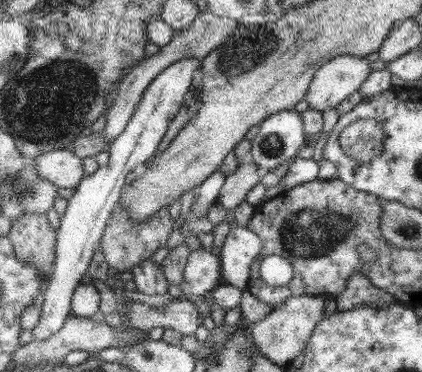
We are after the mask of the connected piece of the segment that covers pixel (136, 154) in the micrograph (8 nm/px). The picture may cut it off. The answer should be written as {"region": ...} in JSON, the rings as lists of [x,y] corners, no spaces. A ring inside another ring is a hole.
{"region":[[[183,58],[170,64],[142,94],[142,101],[128,121],[126,129],[110,144],[108,164],[99,166],[91,175],[86,175],[74,188],[68,208],[60,219],[57,230],[57,245],[54,272],[48,275],[49,282],[44,292],[44,304],[39,307],[38,324],[31,330],[36,340],[46,340],[65,325],[71,316],[71,298],[80,279],[87,272],[95,254],[95,246],[103,237],[104,229],[120,203],[122,187],[130,171],[139,171],[152,157],[164,138],[170,121],[184,105],[184,98],[195,83],[201,68],[197,58]]]}

